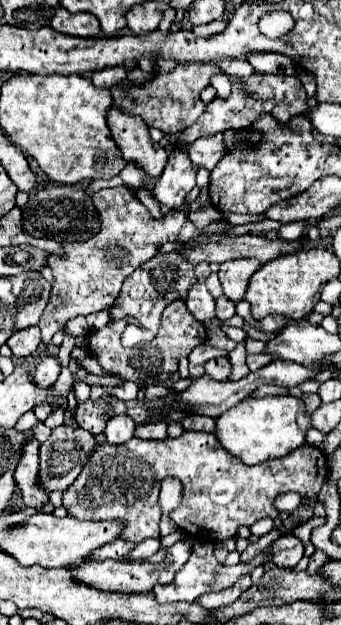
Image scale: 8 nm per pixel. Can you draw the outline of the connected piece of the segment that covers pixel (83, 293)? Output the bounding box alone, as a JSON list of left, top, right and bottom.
[39,186,201,344]

